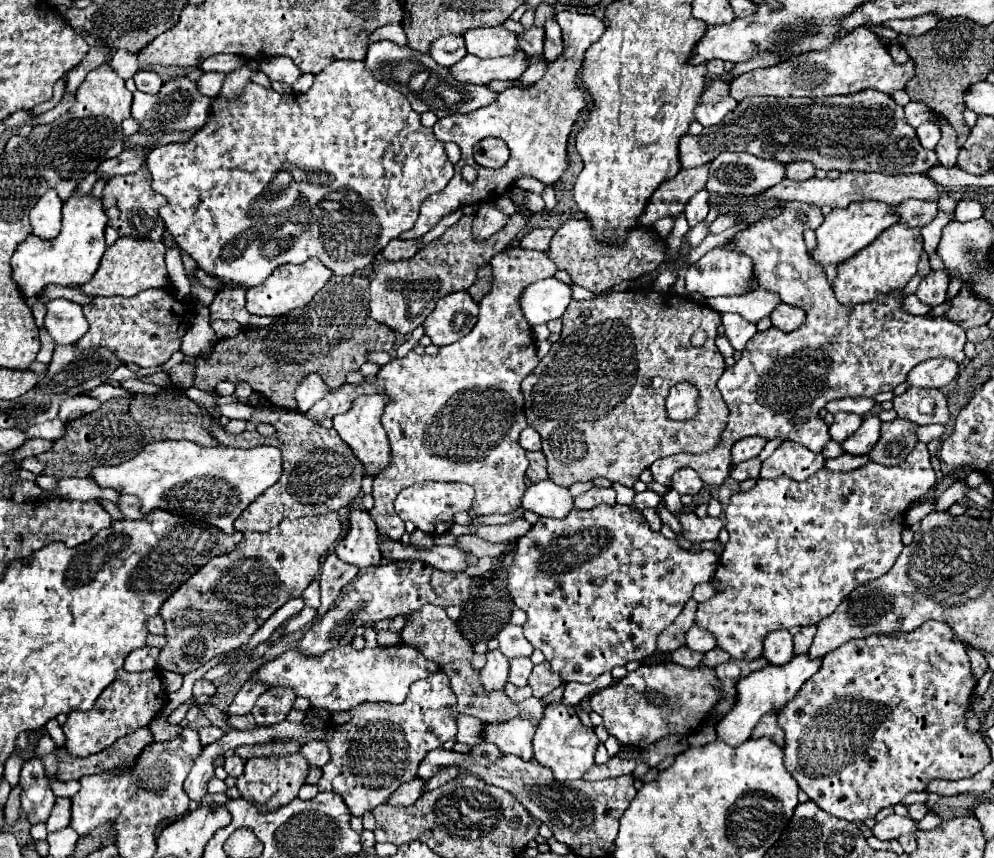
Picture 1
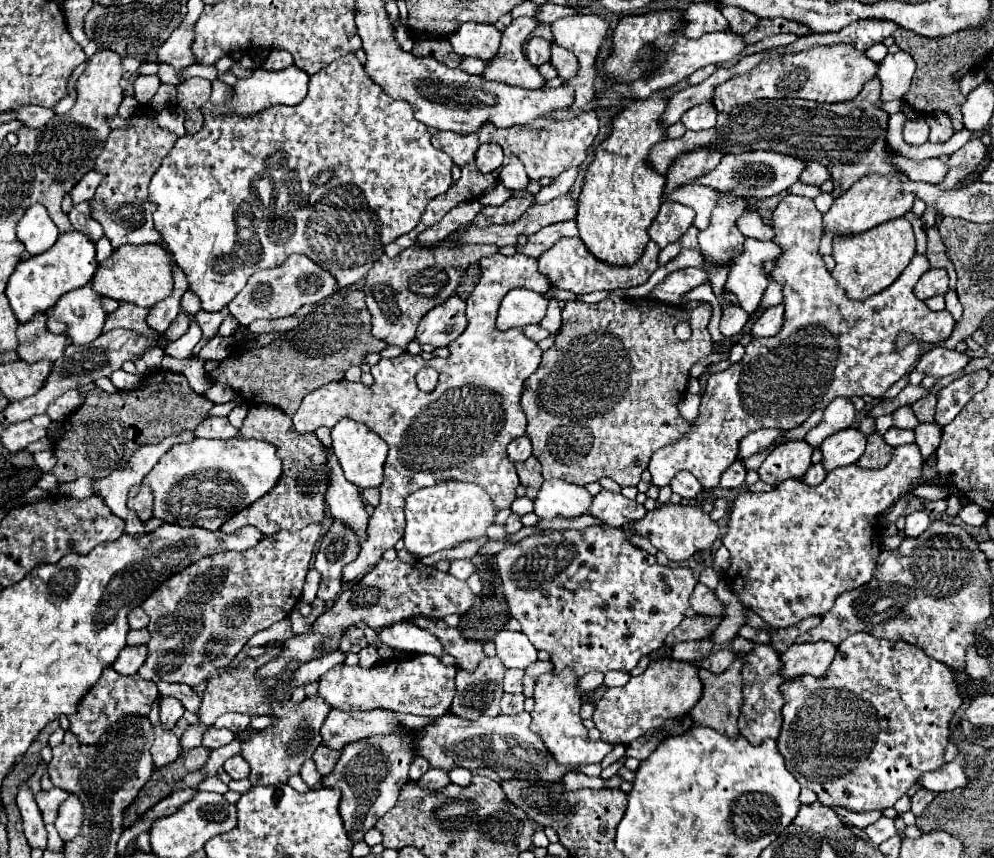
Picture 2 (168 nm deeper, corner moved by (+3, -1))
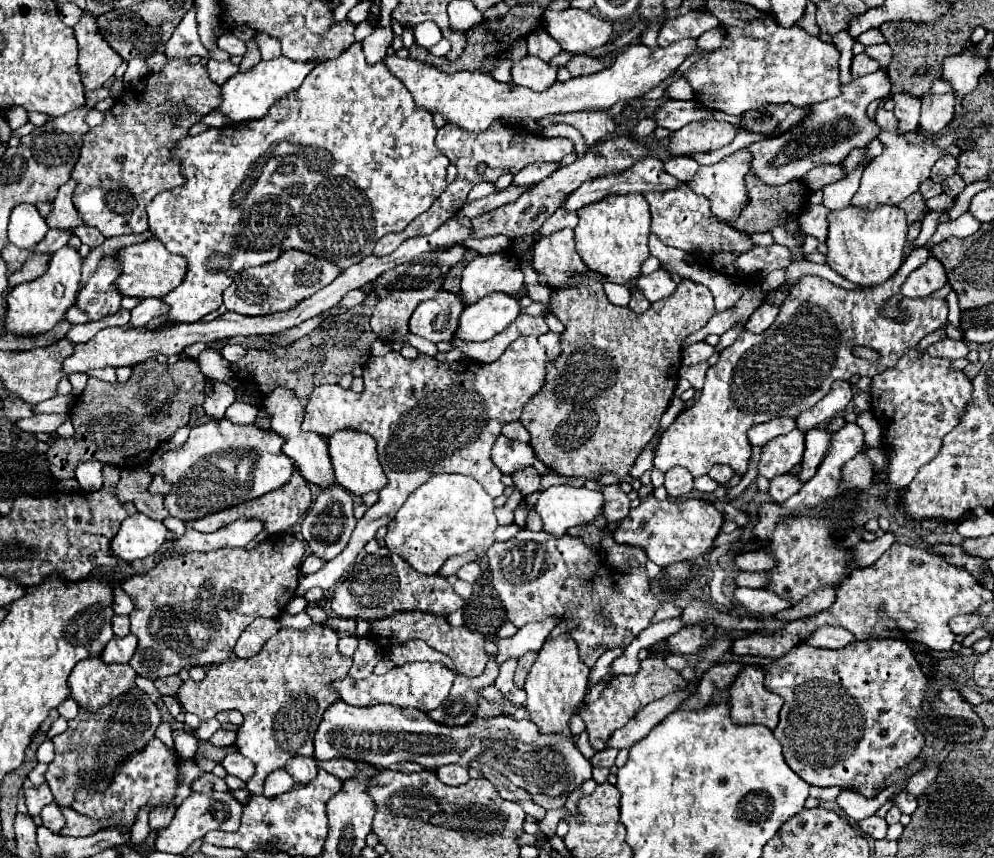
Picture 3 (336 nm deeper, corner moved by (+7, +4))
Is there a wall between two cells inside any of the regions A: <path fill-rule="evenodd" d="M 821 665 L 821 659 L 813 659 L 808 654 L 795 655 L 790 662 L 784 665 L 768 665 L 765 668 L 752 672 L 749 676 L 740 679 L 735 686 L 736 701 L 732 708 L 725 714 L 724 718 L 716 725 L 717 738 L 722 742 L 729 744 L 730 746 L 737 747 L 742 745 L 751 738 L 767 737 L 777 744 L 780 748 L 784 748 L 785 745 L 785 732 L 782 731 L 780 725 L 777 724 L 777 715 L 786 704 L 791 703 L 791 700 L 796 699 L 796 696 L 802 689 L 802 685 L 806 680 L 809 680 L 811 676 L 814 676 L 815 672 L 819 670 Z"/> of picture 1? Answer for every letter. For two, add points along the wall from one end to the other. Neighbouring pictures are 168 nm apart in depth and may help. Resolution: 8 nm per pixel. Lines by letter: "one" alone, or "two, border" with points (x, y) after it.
A: two, border (776, 715), (774, 713), (765, 714), (755, 724), (751, 731), (751, 736)

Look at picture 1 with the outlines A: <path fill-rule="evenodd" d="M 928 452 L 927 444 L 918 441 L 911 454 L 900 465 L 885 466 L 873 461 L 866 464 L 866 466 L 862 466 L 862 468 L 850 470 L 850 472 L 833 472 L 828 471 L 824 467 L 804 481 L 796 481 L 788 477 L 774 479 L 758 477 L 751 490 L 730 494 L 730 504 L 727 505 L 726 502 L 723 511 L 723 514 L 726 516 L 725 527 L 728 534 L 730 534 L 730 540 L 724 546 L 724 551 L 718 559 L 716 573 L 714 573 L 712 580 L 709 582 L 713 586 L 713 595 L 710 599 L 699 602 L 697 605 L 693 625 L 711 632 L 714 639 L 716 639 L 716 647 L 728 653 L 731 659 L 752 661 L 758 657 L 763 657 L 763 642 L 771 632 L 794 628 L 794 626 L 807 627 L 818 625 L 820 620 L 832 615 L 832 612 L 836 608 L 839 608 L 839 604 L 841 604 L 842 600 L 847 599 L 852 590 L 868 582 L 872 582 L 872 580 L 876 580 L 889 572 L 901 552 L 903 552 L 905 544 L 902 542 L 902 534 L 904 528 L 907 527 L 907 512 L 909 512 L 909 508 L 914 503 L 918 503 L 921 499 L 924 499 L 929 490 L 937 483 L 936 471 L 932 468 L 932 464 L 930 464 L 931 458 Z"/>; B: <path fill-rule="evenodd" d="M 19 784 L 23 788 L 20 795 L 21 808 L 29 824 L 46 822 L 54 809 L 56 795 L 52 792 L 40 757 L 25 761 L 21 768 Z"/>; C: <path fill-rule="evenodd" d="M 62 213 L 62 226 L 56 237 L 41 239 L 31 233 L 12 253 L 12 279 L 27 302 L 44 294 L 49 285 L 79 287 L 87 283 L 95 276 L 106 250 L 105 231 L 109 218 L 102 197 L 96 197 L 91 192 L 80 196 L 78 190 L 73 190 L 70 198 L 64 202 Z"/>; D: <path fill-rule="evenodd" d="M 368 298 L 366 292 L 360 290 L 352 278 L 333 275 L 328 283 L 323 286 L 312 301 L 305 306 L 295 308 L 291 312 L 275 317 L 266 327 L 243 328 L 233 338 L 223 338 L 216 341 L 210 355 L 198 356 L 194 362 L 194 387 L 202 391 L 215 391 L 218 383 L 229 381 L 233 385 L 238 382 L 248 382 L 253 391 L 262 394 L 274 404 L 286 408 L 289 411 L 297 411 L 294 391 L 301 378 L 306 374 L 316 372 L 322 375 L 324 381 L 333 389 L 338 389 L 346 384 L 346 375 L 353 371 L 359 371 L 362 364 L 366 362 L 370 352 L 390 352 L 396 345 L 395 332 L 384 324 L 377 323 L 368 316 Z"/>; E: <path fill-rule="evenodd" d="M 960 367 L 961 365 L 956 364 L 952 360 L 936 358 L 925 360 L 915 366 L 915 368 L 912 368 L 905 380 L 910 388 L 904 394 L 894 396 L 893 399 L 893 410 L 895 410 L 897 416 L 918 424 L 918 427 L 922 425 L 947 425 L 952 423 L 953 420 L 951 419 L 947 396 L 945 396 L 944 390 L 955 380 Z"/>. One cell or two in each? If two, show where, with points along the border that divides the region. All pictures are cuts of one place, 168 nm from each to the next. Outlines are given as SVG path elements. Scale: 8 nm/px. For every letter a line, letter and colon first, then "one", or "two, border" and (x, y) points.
A: one
B: one
C: one
D: one
E: two, border (910, 387), (932, 387), (943, 390)

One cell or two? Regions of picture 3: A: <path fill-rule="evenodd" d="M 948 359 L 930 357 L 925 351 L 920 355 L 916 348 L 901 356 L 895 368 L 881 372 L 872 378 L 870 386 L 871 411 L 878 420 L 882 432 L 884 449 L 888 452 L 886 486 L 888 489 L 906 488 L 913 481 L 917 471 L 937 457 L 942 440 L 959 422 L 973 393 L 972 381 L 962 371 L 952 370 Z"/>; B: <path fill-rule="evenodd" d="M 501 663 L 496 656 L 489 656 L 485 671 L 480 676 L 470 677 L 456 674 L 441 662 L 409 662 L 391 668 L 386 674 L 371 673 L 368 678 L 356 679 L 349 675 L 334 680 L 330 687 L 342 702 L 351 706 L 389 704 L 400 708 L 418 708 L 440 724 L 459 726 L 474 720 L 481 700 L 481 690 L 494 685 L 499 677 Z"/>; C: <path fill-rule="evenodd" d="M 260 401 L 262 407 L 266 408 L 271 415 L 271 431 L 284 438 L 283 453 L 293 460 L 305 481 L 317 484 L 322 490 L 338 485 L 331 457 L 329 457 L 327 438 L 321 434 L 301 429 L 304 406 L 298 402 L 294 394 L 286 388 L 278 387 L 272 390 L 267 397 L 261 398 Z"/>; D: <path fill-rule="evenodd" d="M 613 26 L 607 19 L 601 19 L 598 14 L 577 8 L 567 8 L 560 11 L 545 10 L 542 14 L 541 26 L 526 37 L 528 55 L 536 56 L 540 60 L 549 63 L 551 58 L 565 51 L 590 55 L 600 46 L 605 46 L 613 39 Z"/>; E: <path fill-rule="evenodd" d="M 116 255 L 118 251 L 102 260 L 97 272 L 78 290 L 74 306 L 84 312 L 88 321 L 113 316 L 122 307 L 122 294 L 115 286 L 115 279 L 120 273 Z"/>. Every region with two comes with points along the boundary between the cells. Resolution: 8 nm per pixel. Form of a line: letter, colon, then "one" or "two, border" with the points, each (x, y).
A: one
B: two, border (456, 674), (449, 693), (439, 705), (427, 712)
C: one
D: two, border (540, 26), (555, 40), (562, 50)
E: one

